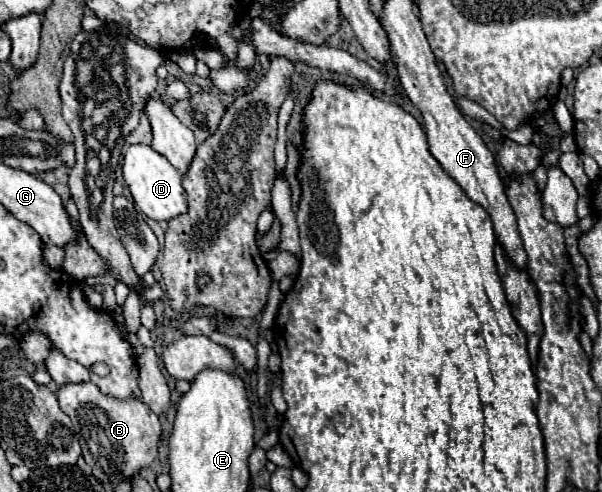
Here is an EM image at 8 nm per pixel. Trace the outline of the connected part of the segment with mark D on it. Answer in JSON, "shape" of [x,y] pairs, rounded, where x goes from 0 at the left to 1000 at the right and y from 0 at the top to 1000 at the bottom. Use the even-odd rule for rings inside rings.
{"shape":[[[216,295],[203,335],[206,368],[223,400],[226,421],[256,449],[282,449],[309,429],[309,388],[302,380],[302,356],[282,335],[276,319],[259,311],[249,295]]]}

